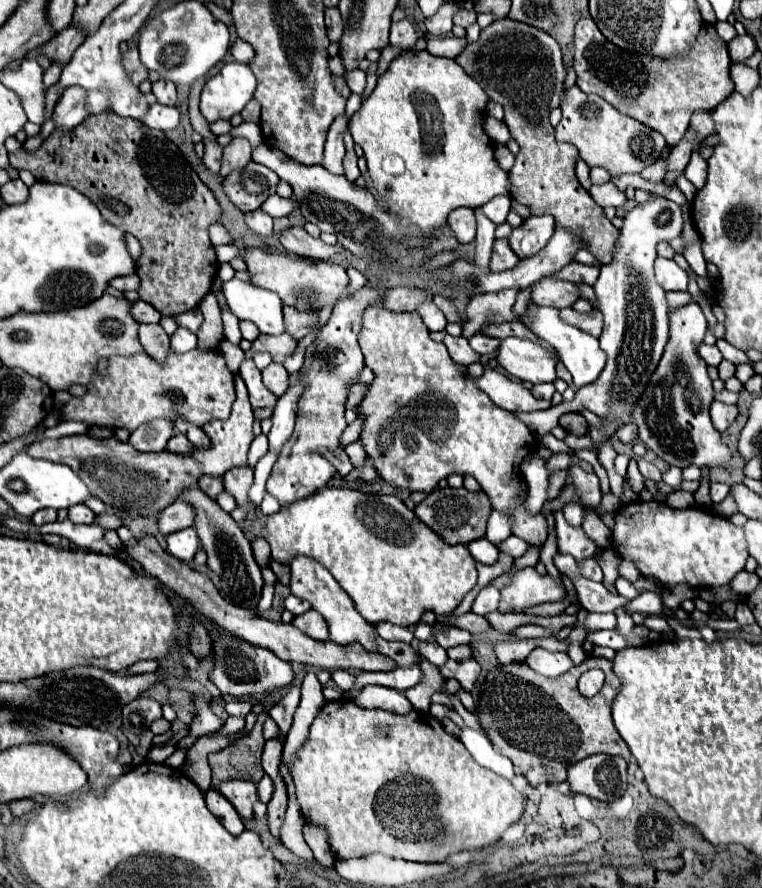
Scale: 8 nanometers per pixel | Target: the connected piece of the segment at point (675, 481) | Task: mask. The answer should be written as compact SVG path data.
M671 466L665 474L663 474L663 482L667 484L667 486L671 486L671 488L679 488L681 486L681 468L677 468L677 466Z

